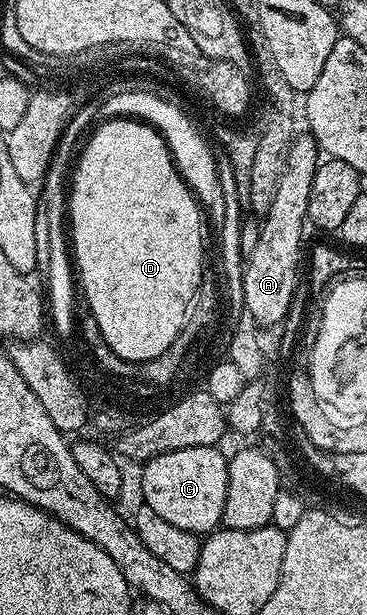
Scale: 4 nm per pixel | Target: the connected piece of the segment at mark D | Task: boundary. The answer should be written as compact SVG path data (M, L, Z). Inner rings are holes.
M133 117L108 119L99 122L93 128L93 133L94 136L90 140L89 138L85 140L77 156L76 166L72 171L72 186L68 191L68 227L71 232L74 230L72 255L76 260L81 290L86 290L86 299L90 302L89 314L96 317L96 325L100 325L100 333L104 341L120 358L127 359L129 363L142 363L150 355L158 355L158 351L165 349L166 343L174 339L174 331L178 331L182 323L182 307L186 307L190 299L190 291L194 291L194 279L198 279L198 254L192 250L192 245L196 241L196 221L200 218L200 204L195 199L194 192L187 187L182 176L179 175L178 168L170 157L170 150L166 148L165 139L150 124Z

